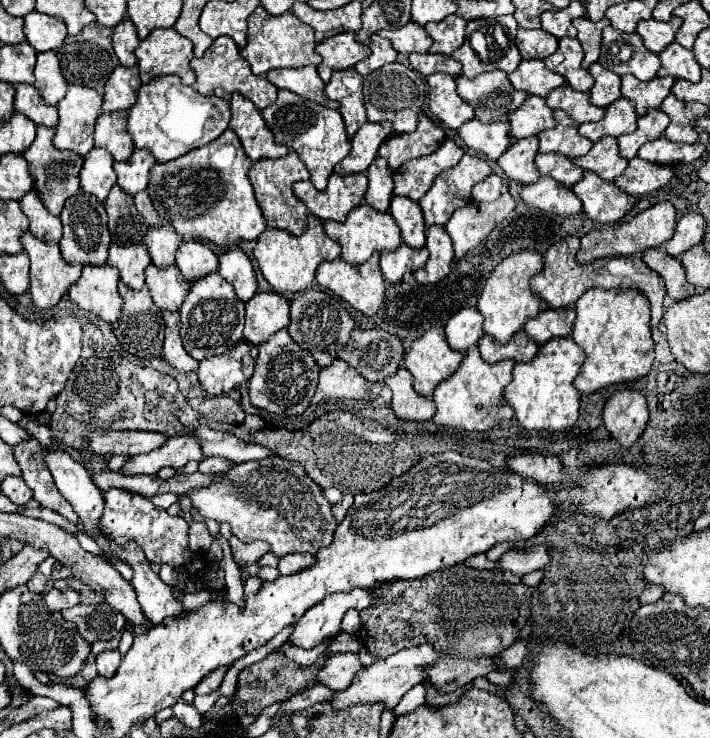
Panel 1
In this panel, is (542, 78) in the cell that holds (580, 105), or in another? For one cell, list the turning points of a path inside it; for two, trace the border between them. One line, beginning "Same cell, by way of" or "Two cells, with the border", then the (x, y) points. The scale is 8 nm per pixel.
Two cells, with the border (546, 98), (549, 96), (549, 93), (553, 91), (553, 89), (556, 89), (557, 87), (561, 87), (561, 85), (566, 84)

